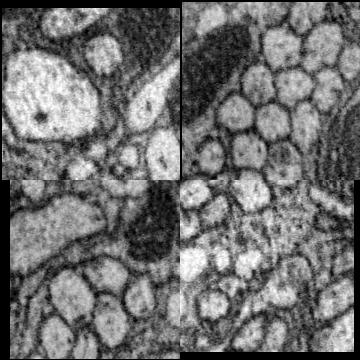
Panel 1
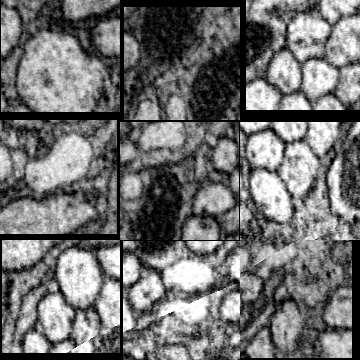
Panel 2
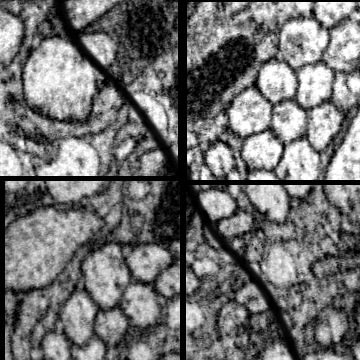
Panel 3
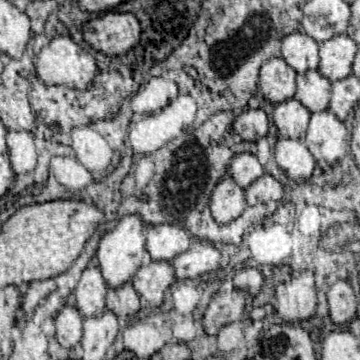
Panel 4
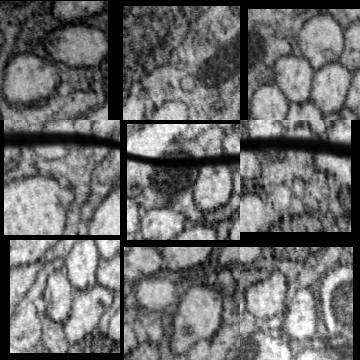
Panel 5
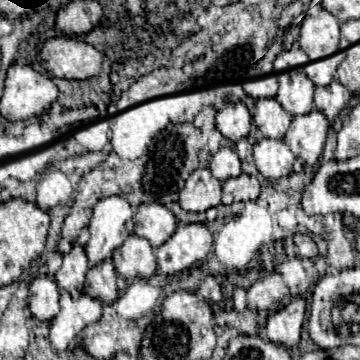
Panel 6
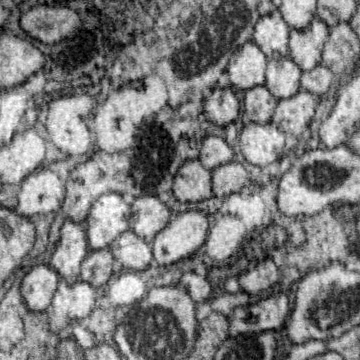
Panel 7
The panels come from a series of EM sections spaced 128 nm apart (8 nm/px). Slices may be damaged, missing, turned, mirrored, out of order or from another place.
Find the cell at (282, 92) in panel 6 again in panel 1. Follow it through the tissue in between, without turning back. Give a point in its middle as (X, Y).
(272, 119)

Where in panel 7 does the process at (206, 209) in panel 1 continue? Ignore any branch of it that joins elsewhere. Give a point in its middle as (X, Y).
(228, 178)

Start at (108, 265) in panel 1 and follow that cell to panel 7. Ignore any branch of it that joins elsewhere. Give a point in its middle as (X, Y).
(149, 215)

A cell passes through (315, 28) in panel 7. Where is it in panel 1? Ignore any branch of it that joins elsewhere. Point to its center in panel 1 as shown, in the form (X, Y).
(293, 85)

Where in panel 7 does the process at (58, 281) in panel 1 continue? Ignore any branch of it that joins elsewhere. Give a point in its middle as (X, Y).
(109, 219)

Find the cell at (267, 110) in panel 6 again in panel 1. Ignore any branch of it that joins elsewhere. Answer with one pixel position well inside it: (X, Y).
(250, 151)

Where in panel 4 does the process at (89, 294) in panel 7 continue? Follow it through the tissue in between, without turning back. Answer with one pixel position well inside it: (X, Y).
(100, 331)

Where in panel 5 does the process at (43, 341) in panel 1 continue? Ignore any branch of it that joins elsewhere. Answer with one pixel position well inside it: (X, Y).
(81, 264)

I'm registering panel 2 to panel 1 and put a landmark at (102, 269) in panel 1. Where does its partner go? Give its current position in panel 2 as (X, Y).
(105, 264)

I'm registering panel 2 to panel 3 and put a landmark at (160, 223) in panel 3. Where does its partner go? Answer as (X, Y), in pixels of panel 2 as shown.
(141, 222)

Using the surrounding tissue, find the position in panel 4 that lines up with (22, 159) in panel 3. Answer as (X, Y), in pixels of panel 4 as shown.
(40, 152)

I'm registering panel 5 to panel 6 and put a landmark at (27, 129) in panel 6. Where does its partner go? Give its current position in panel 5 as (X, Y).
(22, 118)

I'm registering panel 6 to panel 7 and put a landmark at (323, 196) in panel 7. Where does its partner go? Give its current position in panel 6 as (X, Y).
(333, 203)

